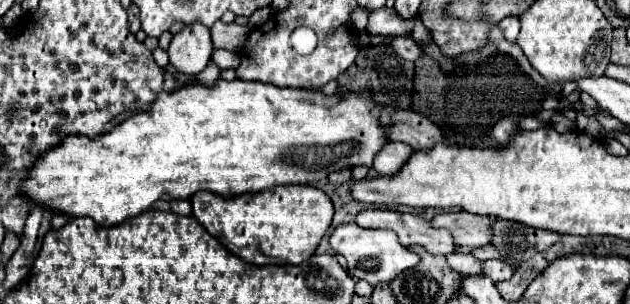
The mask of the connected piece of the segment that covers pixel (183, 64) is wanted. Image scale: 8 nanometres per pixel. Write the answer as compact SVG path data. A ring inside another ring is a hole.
M187 23L177 35L173 35L173 41L167 49L171 65L179 73L187 75L201 73L211 59L211 51L211 35L203 23Z

